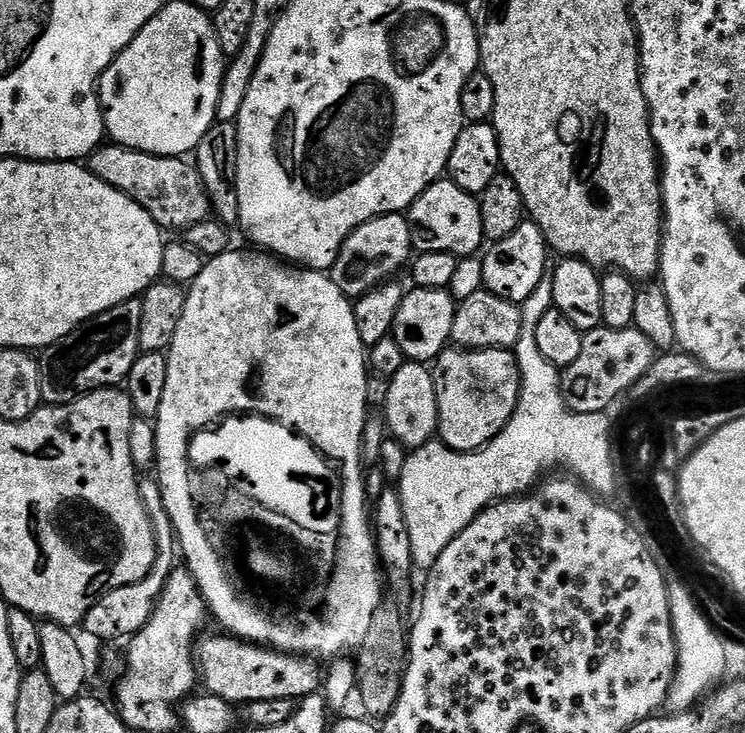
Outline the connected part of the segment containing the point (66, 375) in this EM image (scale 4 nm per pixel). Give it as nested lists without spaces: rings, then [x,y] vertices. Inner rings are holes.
[[[142,299],[128,300],[125,304],[114,306],[92,320],[80,325],[66,338],[54,342],[39,353],[41,398],[45,405],[69,404],[88,392],[97,392],[99,388],[114,388],[123,385],[128,379],[134,362],[142,355],[138,330],[142,330]]]

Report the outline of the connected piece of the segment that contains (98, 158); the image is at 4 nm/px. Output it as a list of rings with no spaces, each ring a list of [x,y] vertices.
[[[108,142],[92,151],[91,156],[87,157],[86,167],[89,172],[102,178],[102,182],[114,186],[114,190],[138,202],[138,206],[145,208],[161,229],[187,230],[209,219],[212,203],[208,201],[206,186],[195,163],[187,159],[178,156],[155,156]]]

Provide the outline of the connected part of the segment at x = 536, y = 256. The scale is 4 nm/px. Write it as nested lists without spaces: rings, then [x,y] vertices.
[[[526,218],[520,223],[518,230],[514,230],[514,234],[509,234],[501,240],[493,240],[487,245],[482,256],[484,288],[498,298],[509,300],[511,304],[519,306],[526,298],[530,298],[530,294],[534,294],[538,282],[546,279],[546,273],[550,268],[548,256],[550,257],[550,249],[544,241],[542,230],[538,230],[532,219]]]

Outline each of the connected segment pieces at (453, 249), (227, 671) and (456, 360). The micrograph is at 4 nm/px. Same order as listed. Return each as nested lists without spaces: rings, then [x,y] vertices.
[[[441,178],[422,190],[406,215],[412,231],[412,246],[417,253],[438,251],[463,258],[475,256],[485,247],[479,199],[462,190],[462,186],[454,186],[450,179]]]
[[[231,634],[219,635],[205,635],[198,644],[198,676],[211,695],[243,706],[266,698],[299,701],[321,687],[322,668],[307,655],[278,652],[275,647],[261,646]]]
[[[449,346],[430,368],[438,398],[438,436],[456,452],[476,452],[504,429],[520,397],[520,371],[515,351],[506,348]]]

